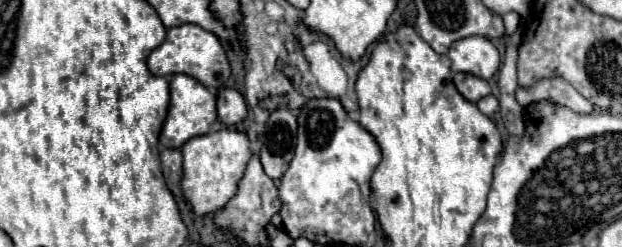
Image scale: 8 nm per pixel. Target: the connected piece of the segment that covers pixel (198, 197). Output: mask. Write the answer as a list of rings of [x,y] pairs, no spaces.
[[[221,129],[215,133],[201,135],[197,139],[189,139],[189,143],[181,147],[181,153],[183,153],[181,189],[185,201],[191,205],[197,217],[203,217],[219,211],[221,207],[225,207],[225,203],[229,203],[235,197],[237,185],[251,159],[251,145],[245,133]]]

